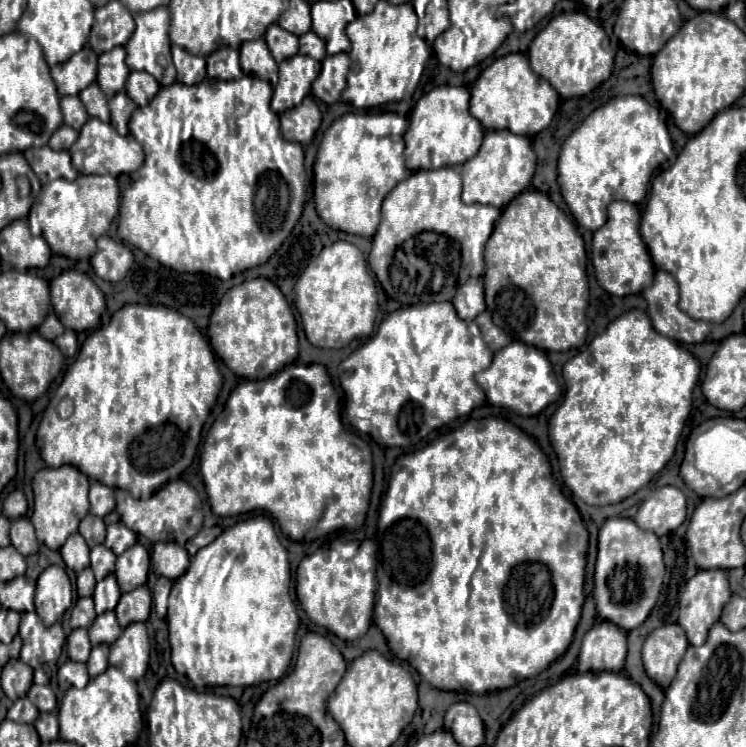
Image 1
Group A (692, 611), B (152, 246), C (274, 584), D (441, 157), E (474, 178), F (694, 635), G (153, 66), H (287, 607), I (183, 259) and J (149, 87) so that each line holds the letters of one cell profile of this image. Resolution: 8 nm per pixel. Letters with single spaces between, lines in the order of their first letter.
A F
B I
C H
D
E
G
J

